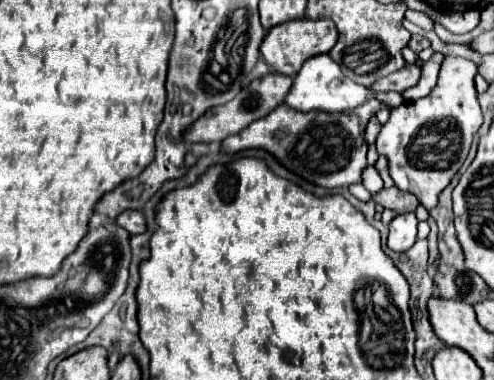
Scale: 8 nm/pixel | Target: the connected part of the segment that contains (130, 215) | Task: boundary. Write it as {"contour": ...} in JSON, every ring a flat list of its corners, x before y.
{"contour":[[123,211,117,217,117,223,123,229,127,229,131,235,139,235,139,233,147,231,147,221,145,221,145,215,141,211]]}

